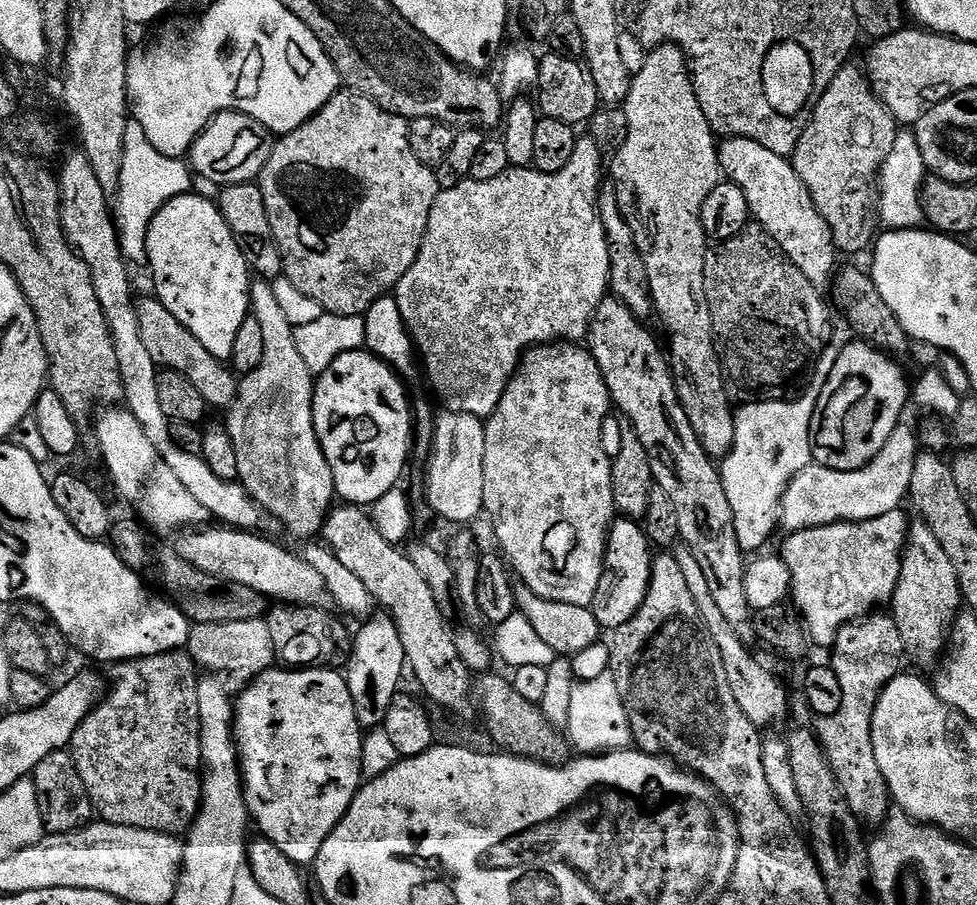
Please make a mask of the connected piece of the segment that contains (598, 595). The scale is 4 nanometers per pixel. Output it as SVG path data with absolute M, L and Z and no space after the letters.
M613 519L612 526L608 529L608 549L604 555L602 578L590 605L601 629L615 630L626 626L626 622L630 622L630 618L642 610L642 602L646 602L652 577L653 559L654 548L649 544L643 527L635 520Z

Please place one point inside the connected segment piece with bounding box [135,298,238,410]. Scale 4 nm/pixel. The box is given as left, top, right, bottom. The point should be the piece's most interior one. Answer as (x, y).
(174, 349)

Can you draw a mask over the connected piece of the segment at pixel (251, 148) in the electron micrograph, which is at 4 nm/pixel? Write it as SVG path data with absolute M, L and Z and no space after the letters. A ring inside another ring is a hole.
M220 112L204 128L190 153L190 168L197 177L215 186L255 181L272 153L273 133L262 122L241 112Z

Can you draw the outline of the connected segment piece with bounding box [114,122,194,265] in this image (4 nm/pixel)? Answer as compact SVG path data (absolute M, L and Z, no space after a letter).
M129 122L124 139L120 185L114 197L116 233L120 236L120 249L124 251L125 260L133 265L143 265L147 261L146 238L150 222L166 202L170 202L176 196L189 195L193 191L192 180L194 181L193 173L183 159L175 160L158 154L158 150L150 146L146 130L142 130L142 126L134 122Z

